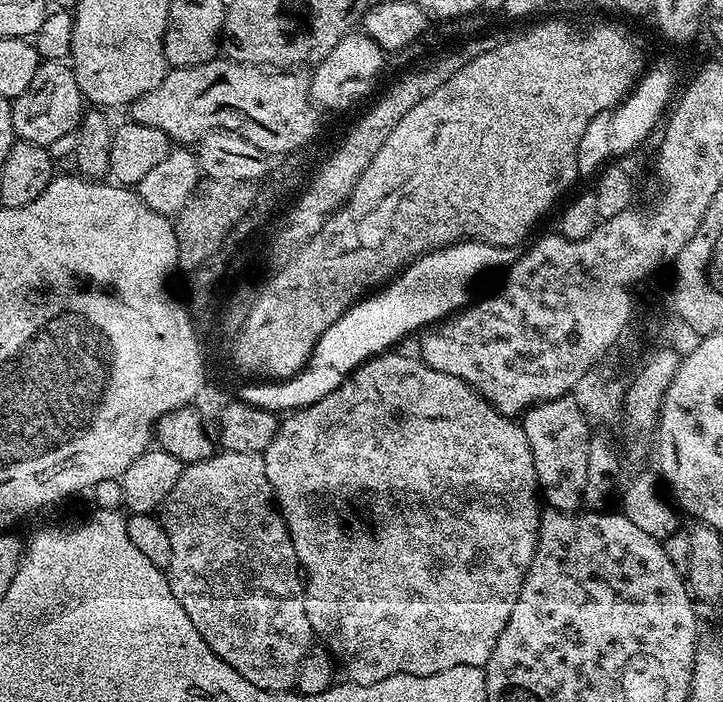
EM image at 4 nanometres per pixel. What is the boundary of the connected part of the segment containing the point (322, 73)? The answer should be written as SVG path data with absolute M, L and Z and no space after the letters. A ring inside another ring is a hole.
M353 30L339 40L338 45L330 54L323 57L313 69L314 74L309 79L309 95L313 103L332 110L344 112L366 97L371 90L386 59L385 53L372 37L360 30Z

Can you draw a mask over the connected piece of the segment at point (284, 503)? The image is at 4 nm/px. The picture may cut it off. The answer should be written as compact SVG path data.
M389 350L379 356L372 357L365 364L359 364L348 377L338 386L338 390L330 390L326 398L318 402L308 404L305 408L295 409L280 420L280 428L274 434L270 446L264 451L263 458L266 462L266 478L272 487L272 494L276 497L276 506L279 508L282 518L288 527L290 538L294 542L296 556L300 560L301 569L306 573L304 582L304 597L306 598L306 618L310 618L310 626L313 633L322 639L323 647L332 653L338 661L339 667L348 671L347 679L354 684L373 684L382 682L391 676L429 676L438 674L442 670L450 670L454 666L474 666L483 668L488 663L490 654L494 654L494 646L506 630L506 622L510 622L510 614L514 611L514 602L518 602L518 594L522 590L522 582L530 570L530 562L534 558L534 550L538 542L538 530L540 529L541 501L538 499L538 485L536 471L534 470L534 454L530 454L530 442L526 442L523 423L517 422L513 417L504 416L495 408L489 400L482 398L475 388L471 388L465 380L454 374L446 374L442 370L434 370L429 364L417 358L415 355L403 356L400 350Z

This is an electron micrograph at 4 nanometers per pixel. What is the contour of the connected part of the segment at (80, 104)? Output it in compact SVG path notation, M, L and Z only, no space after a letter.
M45 60L34 70L34 79L24 93L11 101L12 130L20 140L50 145L64 135L76 132L86 111L86 101L76 74L63 60Z

